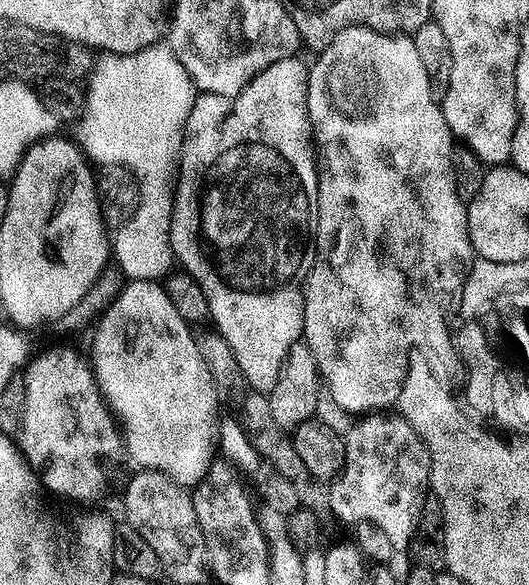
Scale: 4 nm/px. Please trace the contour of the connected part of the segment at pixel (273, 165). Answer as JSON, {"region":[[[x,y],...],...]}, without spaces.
{"region":[[[294,55],[267,67],[242,93],[236,93],[233,97],[201,93],[194,100],[193,110],[185,124],[185,137],[181,140],[181,155],[173,195],[173,226],[169,233],[176,264],[184,272],[190,273],[195,283],[203,287],[203,295],[207,295],[209,317],[217,324],[214,325],[216,332],[220,333],[227,347],[231,347],[247,383],[251,383],[255,391],[266,395],[275,387],[279,371],[289,358],[293,344],[302,340],[305,331],[305,295],[302,289],[305,277],[317,258],[317,159],[307,107],[309,69],[299,58],[300,56]]]}

